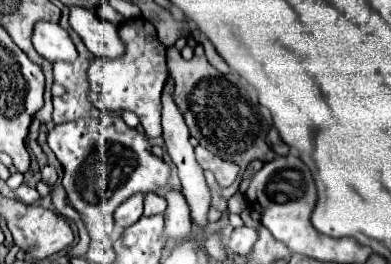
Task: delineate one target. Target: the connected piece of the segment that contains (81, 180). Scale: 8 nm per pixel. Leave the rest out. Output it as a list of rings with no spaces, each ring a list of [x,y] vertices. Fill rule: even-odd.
[[[104,113],[100,119],[78,119],[56,125],[48,133],[48,145],[64,167],[62,185],[68,203],[82,215],[92,219],[108,235],[114,229],[114,209],[134,193],[156,191],[168,185],[170,167],[154,157],[146,135],[128,127],[122,117]]]

